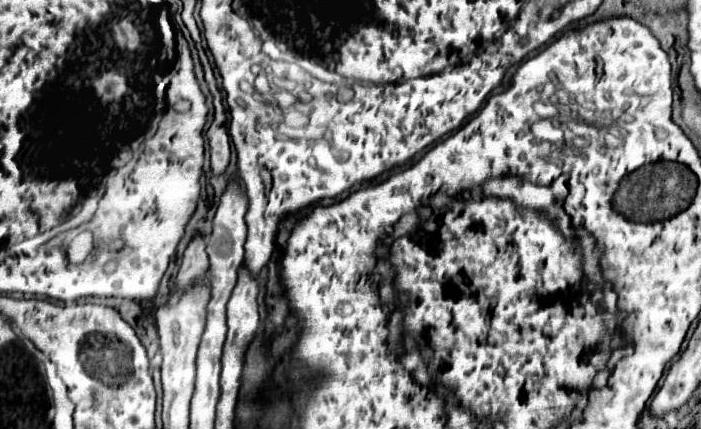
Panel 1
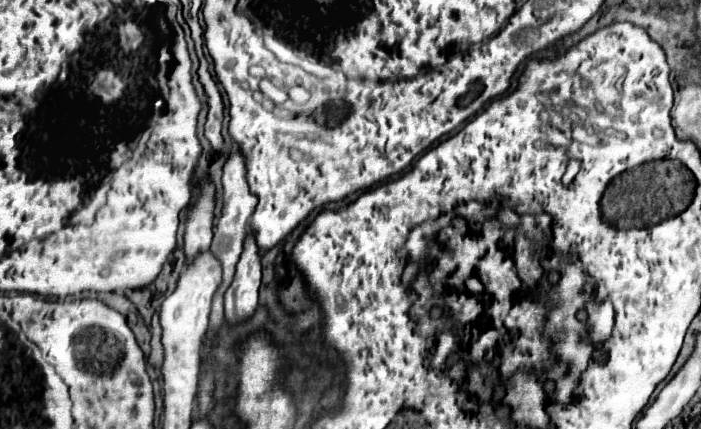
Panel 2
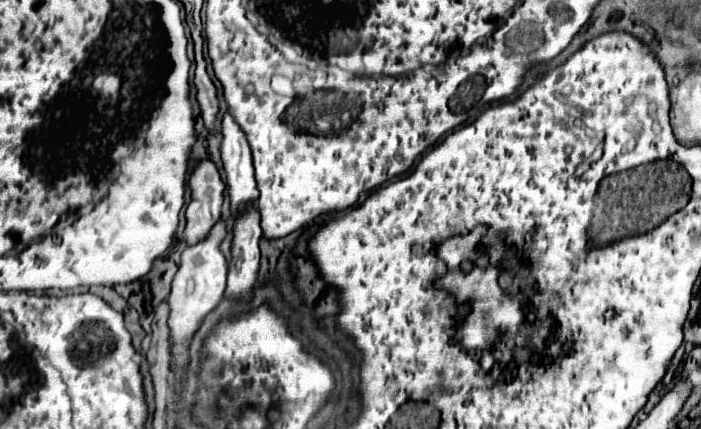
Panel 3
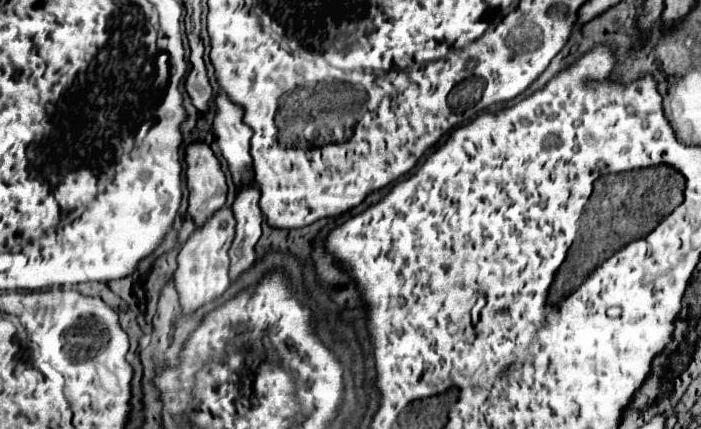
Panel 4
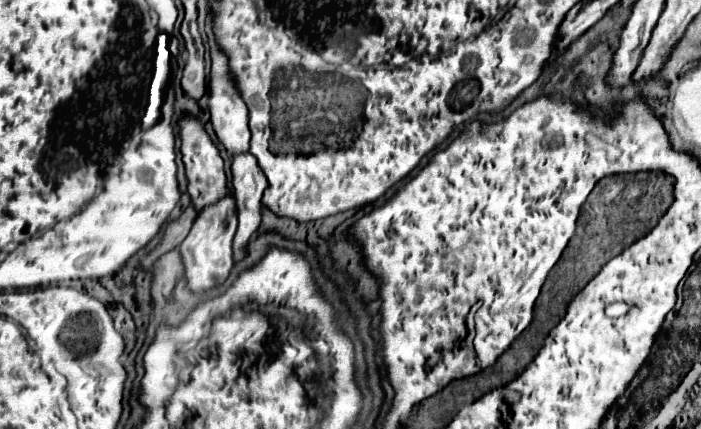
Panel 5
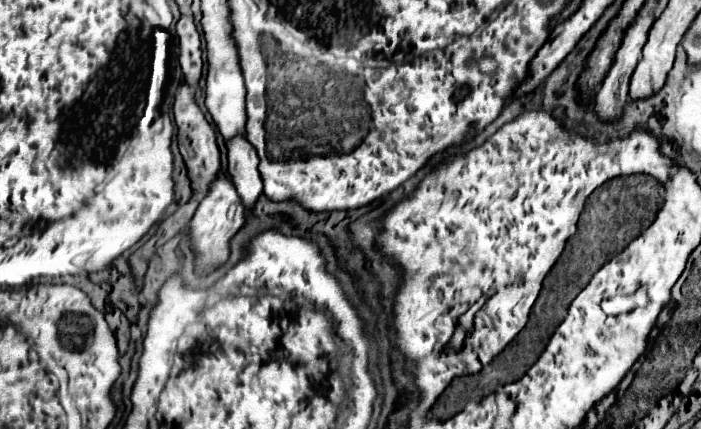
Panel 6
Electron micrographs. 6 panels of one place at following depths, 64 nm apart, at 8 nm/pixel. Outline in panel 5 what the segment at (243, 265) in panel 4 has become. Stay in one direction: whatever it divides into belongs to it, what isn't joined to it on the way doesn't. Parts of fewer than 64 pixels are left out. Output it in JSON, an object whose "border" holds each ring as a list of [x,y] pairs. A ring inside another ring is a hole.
{"border":[[[246,152],[234,156],[232,160],[234,176],[234,200],[238,210],[238,232],[234,238],[234,262],[242,262],[248,256],[248,242],[260,228],[262,222],[262,192],[266,188],[266,178],[260,172],[256,158]]]}

